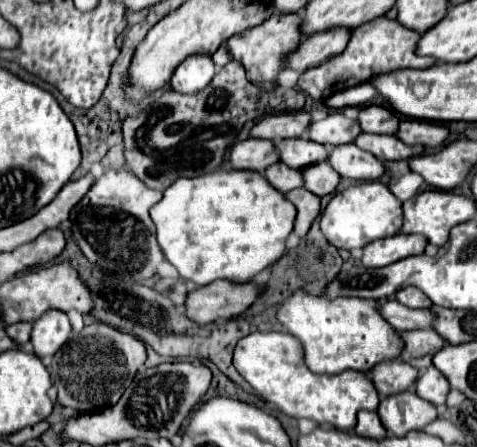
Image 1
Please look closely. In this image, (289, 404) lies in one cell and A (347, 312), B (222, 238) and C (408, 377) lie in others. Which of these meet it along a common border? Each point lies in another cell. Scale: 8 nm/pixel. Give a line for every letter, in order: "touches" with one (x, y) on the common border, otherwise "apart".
A: touches (317, 372)
B: apart
C: touches (374, 385)

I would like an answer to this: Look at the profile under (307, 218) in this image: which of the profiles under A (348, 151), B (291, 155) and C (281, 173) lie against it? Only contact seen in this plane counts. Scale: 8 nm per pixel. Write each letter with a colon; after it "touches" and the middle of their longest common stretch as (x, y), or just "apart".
A: apart
B: apart
C: touches (294, 189)

